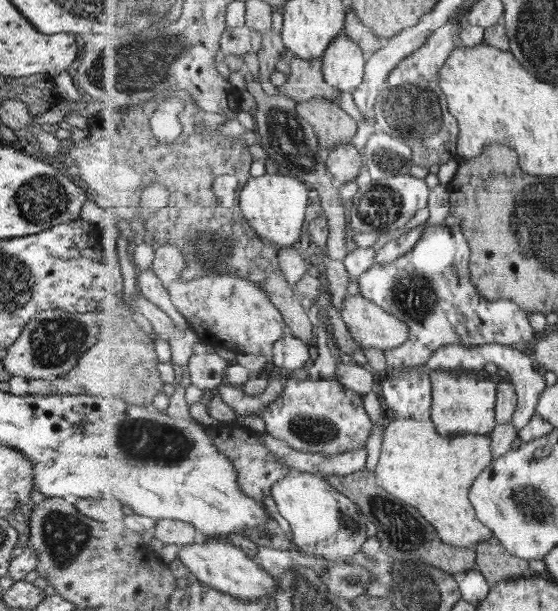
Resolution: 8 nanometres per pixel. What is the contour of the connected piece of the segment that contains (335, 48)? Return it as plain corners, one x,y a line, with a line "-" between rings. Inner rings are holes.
346,34
330,43
322,59
324,78
340,91
353,95
364,82
367,57
360,44

